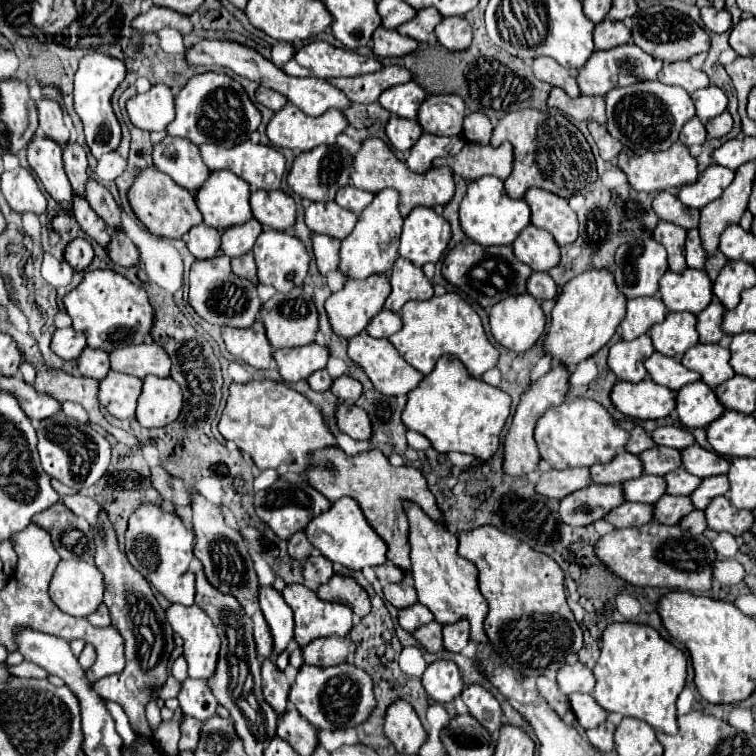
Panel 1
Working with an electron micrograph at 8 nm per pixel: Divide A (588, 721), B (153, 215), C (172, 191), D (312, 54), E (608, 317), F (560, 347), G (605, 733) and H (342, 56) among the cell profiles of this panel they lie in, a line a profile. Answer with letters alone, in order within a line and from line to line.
A
B C
D H
E F
G

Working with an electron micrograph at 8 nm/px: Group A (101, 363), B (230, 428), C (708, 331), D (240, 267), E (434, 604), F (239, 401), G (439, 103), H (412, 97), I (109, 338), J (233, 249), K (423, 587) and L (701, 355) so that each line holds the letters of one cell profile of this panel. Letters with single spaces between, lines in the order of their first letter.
A
B F
C
D
E K
G
H
I
J
L

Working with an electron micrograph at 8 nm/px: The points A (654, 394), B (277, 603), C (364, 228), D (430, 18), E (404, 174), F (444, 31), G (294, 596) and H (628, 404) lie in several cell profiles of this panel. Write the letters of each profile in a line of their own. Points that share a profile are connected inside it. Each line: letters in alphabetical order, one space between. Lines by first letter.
A H
B
C
D
E
F
G

